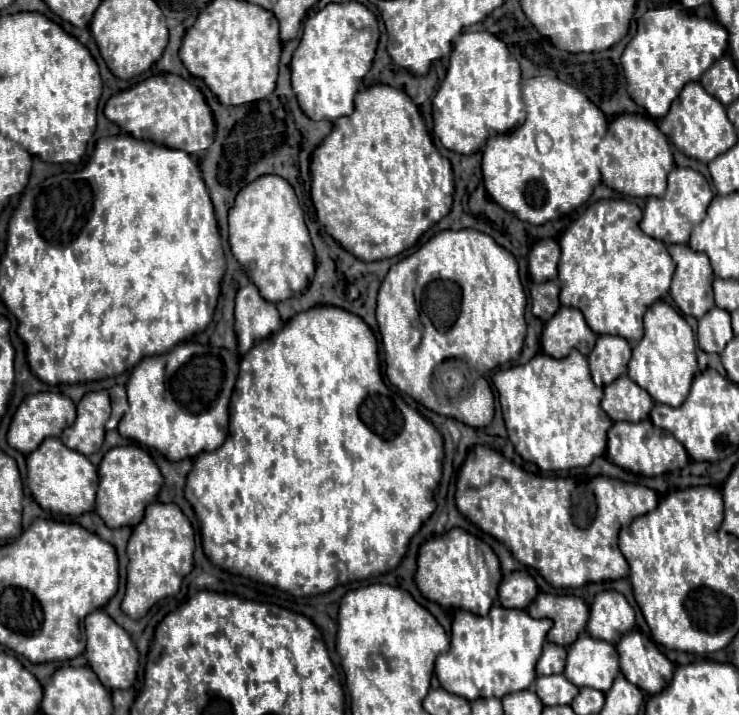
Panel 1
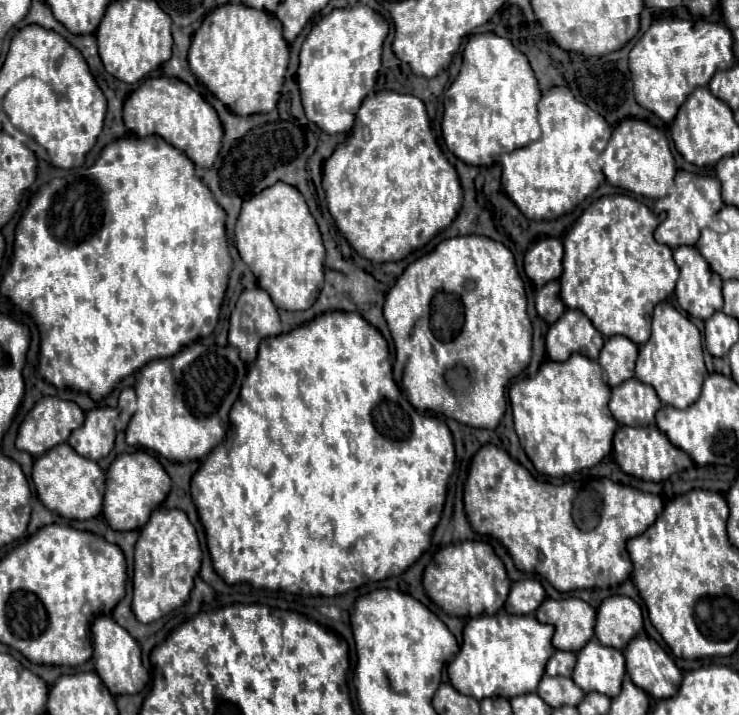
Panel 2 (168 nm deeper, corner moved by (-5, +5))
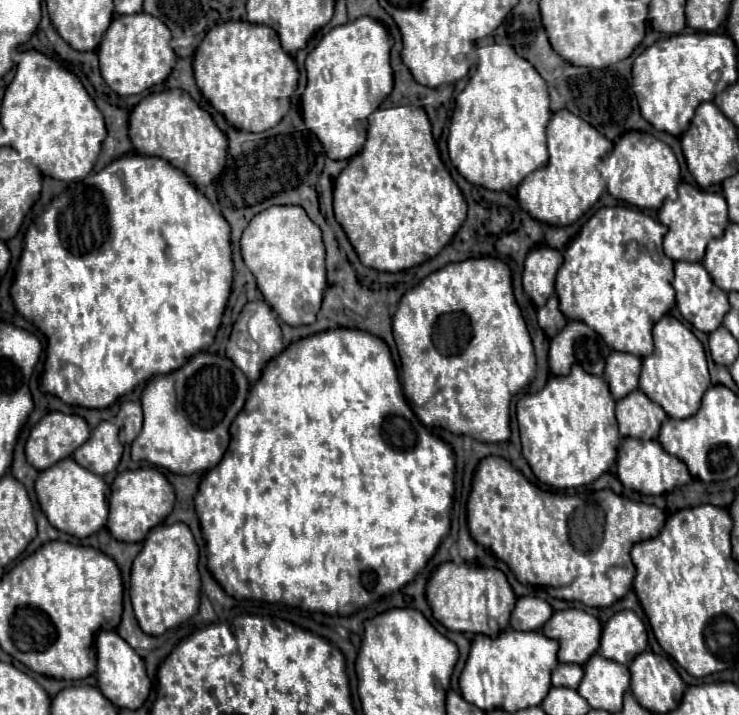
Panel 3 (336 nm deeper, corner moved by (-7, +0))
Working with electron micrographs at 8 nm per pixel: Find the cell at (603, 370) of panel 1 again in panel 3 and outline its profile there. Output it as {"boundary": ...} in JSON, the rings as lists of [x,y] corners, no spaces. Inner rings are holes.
{"boundary":[[[613,352],[606,360],[602,377],[607,380],[613,398],[619,400],[637,388],[639,374],[641,358],[625,352]]]}

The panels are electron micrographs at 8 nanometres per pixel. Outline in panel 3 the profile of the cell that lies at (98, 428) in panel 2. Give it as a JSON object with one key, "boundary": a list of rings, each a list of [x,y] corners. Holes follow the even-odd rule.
{"boundary":[[[101,422],[91,438],[73,454],[73,460],[97,476],[109,474],[117,468],[123,456],[123,444],[119,442],[119,428],[113,422]]]}

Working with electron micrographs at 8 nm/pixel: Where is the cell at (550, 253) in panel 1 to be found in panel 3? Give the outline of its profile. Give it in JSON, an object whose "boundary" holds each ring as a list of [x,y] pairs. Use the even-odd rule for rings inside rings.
{"boundary":[[[549,246],[533,248],[525,258],[523,270],[523,292],[541,308],[549,296],[555,292],[555,274],[563,264],[559,250]]]}

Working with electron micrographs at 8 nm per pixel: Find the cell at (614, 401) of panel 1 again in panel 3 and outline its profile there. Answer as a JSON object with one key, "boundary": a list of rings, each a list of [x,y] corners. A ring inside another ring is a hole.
{"boundary":[[[635,390],[629,396],[617,400],[615,414],[619,422],[619,434],[639,440],[657,438],[659,428],[667,418],[665,410],[649,400],[641,390]]]}

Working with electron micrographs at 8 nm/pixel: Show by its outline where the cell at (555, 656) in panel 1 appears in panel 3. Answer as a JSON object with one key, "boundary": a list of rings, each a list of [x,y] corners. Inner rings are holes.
{"boundary":[[[559,664],[553,672],[553,686],[565,686],[565,688],[577,688],[583,680],[583,668],[579,664]]]}

